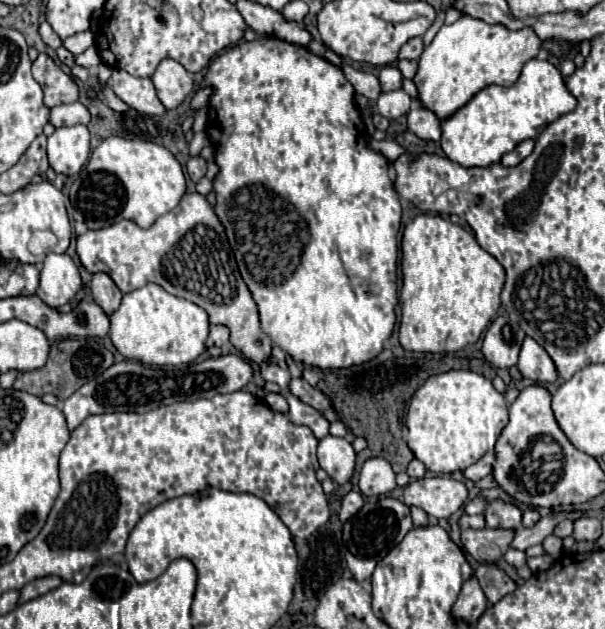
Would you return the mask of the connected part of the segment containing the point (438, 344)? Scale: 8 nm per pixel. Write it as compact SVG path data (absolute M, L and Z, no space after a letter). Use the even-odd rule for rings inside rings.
M421 213L404 227L402 281L400 345L406 351L452 353L476 343L496 315L504 267L464 227L440 215Z

